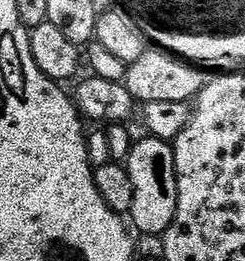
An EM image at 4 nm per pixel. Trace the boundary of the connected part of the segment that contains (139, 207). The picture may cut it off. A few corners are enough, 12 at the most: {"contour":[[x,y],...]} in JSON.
{"contour":[[136,139],[125,166],[129,213],[162,237],[177,214],[175,150]]}

